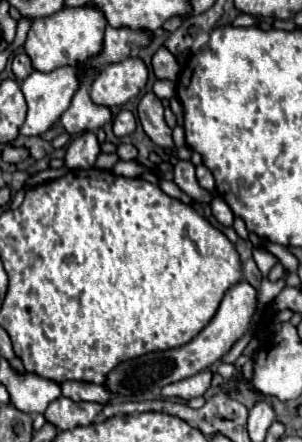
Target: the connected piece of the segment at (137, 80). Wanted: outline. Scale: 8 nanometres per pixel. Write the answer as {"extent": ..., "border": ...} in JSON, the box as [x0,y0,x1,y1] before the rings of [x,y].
{"extent":[91,57,149,107],"border":[[[127,57],[117,63],[109,63],[97,75],[91,85],[91,99],[97,105],[115,107],[125,105],[129,99],[137,97],[147,85],[149,69],[139,57]]]}

